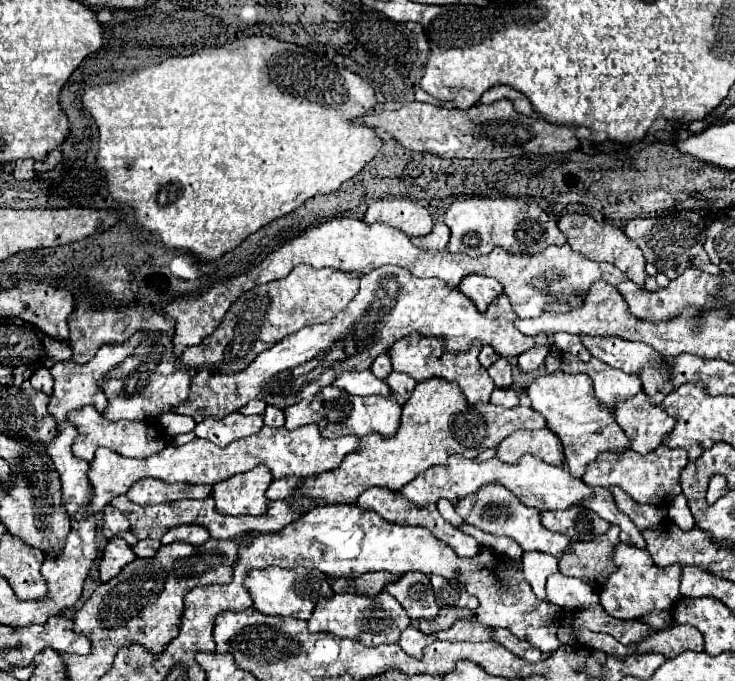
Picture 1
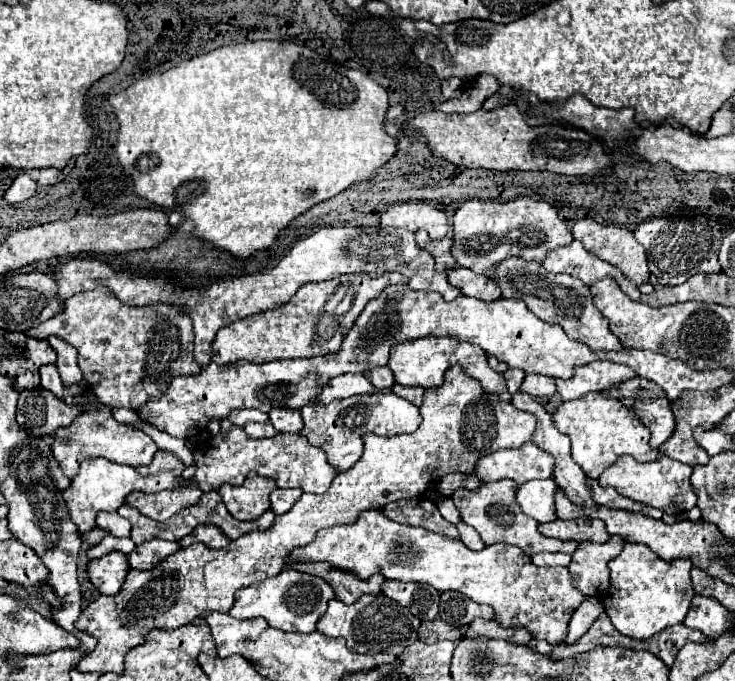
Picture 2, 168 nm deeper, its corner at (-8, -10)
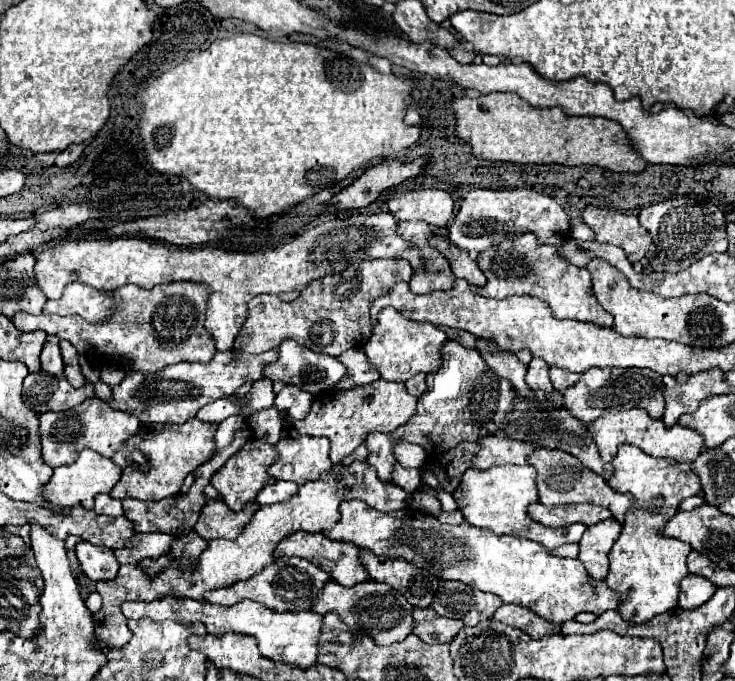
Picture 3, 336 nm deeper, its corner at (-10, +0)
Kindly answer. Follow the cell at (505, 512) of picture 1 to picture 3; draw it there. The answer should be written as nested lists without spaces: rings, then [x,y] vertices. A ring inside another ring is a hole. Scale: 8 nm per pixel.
[[[498,465],[486,471],[468,469],[462,475],[462,481],[458,483],[452,495],[458,503],[458,509],[462,511],[464,519],[470,525],[488,529],[498,535],[520,535],[540,543],[546,549],[552,549],[564,543],[578,543],[582,539],[582,533],[586,531],[586,527],[580,523],[552,529],[552,527],[536,523],[528,515],[528,507],[532,505],[532,501],[538,501],[536,469],[532,469],[532,465]]]

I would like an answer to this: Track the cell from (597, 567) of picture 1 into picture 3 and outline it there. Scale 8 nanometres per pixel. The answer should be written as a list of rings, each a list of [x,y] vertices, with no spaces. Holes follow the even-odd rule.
[[[616,519],[600,521],[586,529],[580,541],[578,559],[584,563],[588,575],[592,579],[606,579],[608,575],[608,553],[616,539],[620,537],[622,525]]]

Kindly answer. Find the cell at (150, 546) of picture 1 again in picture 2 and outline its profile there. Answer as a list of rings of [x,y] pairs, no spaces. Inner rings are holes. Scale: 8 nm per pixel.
[[[152,539],[142,545],[136,545],[136,549],[126,555],[126,559],[132,569],[152,569],[158,563],[162,563],[166,557],[174,555],[178,549],[180,549],[180,545],[174,541]]]

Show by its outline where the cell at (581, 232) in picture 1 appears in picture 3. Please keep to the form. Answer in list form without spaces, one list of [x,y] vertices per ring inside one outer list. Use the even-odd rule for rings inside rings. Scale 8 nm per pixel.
[[[586,207],[582,219],[594,231],[596,241],[624,249],[630,263],[652,259],[656,255],[650,233],[638,223],[638,217],[634,215],[606,207]]]

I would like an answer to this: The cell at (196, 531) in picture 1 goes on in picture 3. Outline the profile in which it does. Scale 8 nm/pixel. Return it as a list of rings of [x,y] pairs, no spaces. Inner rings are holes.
[[[208,501],[202,507],[200,519],[194,527],[194,531],[202,539],[236,539],[242,529],[250,523],[254,511],[258,509],[258,503],[248,503],[242,511],[232,511],[224,501]]]

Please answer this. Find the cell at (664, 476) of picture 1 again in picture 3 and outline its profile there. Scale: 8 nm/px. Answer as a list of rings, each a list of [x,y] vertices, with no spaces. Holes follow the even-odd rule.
[[[620,445],[612,465],[614,475],[610,477],[608,485],[614,491],[630,493],[636,499],[636,507],[628,511],[622,533],[608,555],[610,573],[606,583],[622,597],[618,603],[618,613],[624,617],[624,621],[640,625],[664,611],[678,607],[680,581],[690,575],[686,557],[692,547],[684,541],[662,537],[660,527],[678,513],[682,499],[700,493],[700,479],[694,475],[690,463],[656,459],[634,445]]]

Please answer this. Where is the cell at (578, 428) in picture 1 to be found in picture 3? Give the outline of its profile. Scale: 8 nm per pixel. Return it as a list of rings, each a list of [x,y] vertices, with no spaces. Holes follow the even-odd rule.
[[[640,407],[608,411],[602,417],[594,419],[592,423],[586,423],[586,429],[592,435],[594,443],[598,445],[598,453],[606,463],[610,463],[616,457],[616,447],[620,443],[632,443],[652,457],[670,457],[674,461],[694,461],[700,455],[702,445],[704,445],[700,433],[696,433],[692,429],[684,429],[682,425],[674,425],[674,427],[666,429],[662,421],[652,419]]]

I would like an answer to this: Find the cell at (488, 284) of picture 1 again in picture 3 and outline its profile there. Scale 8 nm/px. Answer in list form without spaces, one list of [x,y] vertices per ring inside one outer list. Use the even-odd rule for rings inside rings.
[[[432,237],[430,239],[430,245],[434,249],[438,249],[450,261],[450,267],[452,267],[452,271],[454,271],[456,277],[466,279],[472,287],[484,287],[486,285],[486,277],[480,271],[478,261],[472,259],[466,251],[458,249],[448,239],[442,239],[442,237]]]

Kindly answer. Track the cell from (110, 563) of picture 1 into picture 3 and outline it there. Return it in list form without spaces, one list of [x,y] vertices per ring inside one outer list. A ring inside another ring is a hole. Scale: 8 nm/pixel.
[[[80,541],[76,545],[76,557],[80,561],[82,571],[92,581],[114,581],[118,575],[120,563],[116,561],[112,549],[98,547],[88,541]]]

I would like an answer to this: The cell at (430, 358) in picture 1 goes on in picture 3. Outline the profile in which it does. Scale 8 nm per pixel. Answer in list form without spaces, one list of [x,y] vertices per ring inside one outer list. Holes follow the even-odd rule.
[[[386,307],[378,313],[378,325],[372,329],[370,341],[364,345],[364,353],[378,367],[386,381],[406,381],[416,373],[434,373],[442,365],[442,345],[448,335],[434,323],[418,323],[406,319],[402,313]]]

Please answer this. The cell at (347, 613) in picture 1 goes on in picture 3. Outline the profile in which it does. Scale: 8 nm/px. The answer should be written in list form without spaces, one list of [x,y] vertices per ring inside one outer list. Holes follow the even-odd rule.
[[[328,581],[324,585],[324,591],[318,595],[316,603],[312,605],[312,611],[318,615],[326,615],[330,611],[338,613],[352,633],[372,637],[376,645],[392,645],[396,641],[404,641],[404,637],[412,633],[412,625],[414,625],[412,621],[414,607],[404,599],[404,595],[400,595],[390,585],[376,581],[364,581],[350,589],[338,585],[336,581]],[[350,617],[354,619],[354,623],[350,623]]]

